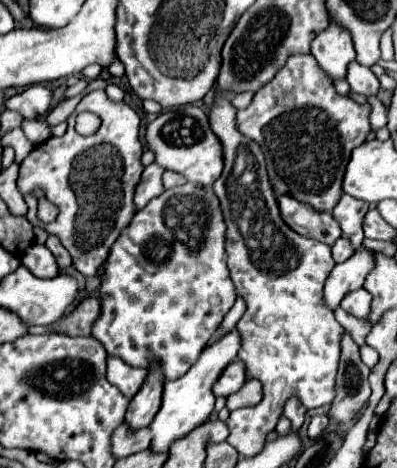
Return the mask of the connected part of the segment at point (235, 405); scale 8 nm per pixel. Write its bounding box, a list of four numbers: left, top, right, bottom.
[226,379,264,411]

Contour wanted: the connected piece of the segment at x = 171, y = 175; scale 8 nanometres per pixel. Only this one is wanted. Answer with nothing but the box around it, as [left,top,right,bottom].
[162,171,186,189]

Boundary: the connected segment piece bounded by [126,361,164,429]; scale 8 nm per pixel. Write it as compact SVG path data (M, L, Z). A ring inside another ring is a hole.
M152 361L144 387L140 387L140 391L130 399L130 407L126 411L126 421L132 429L148 427L152 423L162 403L162 391L164 391L164 373L158 361Z

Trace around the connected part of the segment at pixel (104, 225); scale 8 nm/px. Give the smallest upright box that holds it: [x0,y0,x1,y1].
[18,91,142,275]

